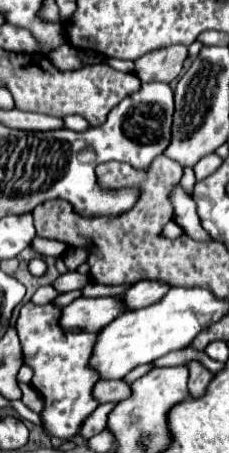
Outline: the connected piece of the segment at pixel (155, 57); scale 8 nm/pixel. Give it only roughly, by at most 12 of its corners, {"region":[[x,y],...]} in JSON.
{"region":[[184,45],[151,51],[135,61],[141,81],[171,83],[181,73]]}

